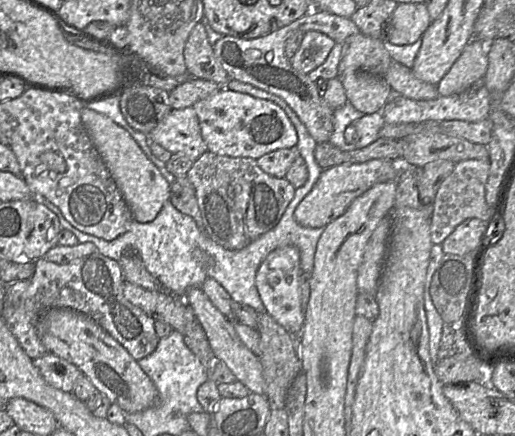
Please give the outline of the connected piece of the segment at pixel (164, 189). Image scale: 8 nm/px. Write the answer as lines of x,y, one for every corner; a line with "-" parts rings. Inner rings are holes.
83,107
81,121
99,156
129,206
133,219
140,223
153,221
170,198
170,184
147,158
137,142
124,128
104,114

